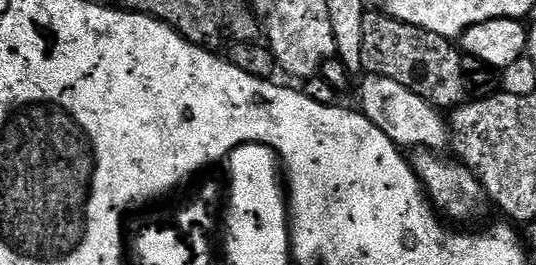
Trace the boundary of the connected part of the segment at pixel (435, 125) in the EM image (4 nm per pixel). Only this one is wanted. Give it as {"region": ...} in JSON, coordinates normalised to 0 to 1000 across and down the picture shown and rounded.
{"region":[[[692,279],[677,291],[681,302],[672,317],[670,419],[679,426],[681,445],[698,460],[720,521],[728,521],[748,562],[763,566],[828,566],[840,543],[840,468],[828,453],[819,419],[795,385],[772,340],[757,340],[757,325],[735,309],[735,294],[713,294]]]}

